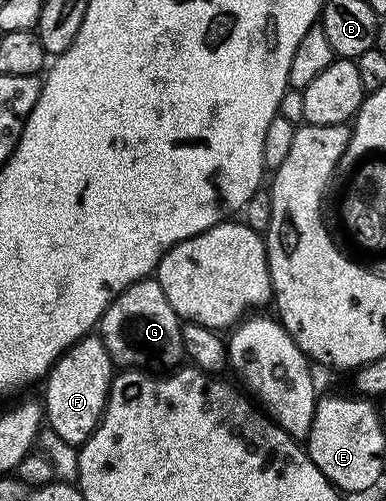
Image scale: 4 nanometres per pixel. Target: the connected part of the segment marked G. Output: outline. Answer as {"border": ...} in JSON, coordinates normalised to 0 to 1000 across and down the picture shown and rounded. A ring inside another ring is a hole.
{"border":[[[407,553],[365,555],[342,565],[321,583],[280,607],[280,615],[264,627],[264,637],[251,647],[249,667],[262,675],[269,695],[280,695],[280,711],[295,723],[298,733],[329,739],[373,739],[381,743],[438,743],[474,729],[482,715],[482,697],[472,677],[474,637],[435,607],[435,591],[425,591],[425,575],[415,575]]]}

